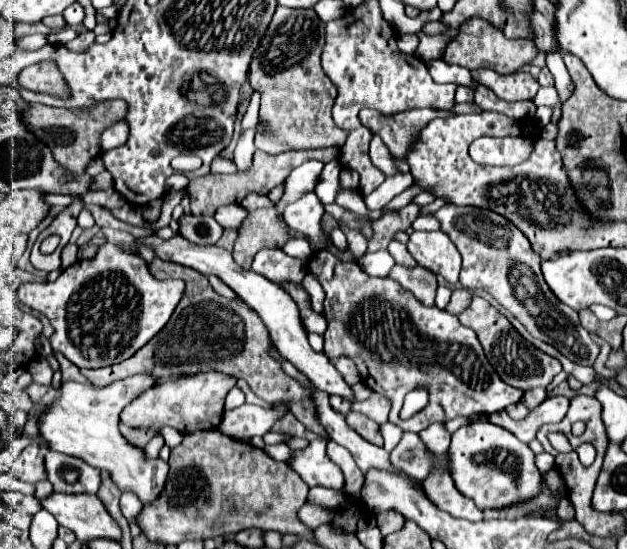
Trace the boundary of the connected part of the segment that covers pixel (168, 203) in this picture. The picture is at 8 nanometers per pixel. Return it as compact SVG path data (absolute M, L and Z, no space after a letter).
M170 191L170 193L164 197L160 219L158 219L156 223L152 223L152 225L146 225L146 227L150 227L152 233L156 233L158 229L166 227L166 225L170 223L170 219L172 219L172 209L182 201L182 197L186 197L186 193L182 193L182 191Z

